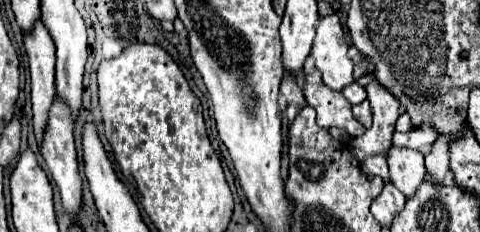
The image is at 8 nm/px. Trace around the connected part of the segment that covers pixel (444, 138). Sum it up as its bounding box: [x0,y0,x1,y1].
[425,131,463,183]

